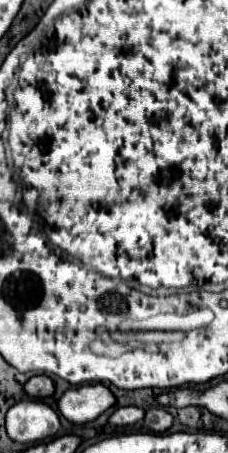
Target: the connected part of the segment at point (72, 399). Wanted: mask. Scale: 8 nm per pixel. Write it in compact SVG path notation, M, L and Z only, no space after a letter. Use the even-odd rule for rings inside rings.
M104 383L68 389L58 401L60 413L72 423L88 423L98 419L116 403L116 397Z

